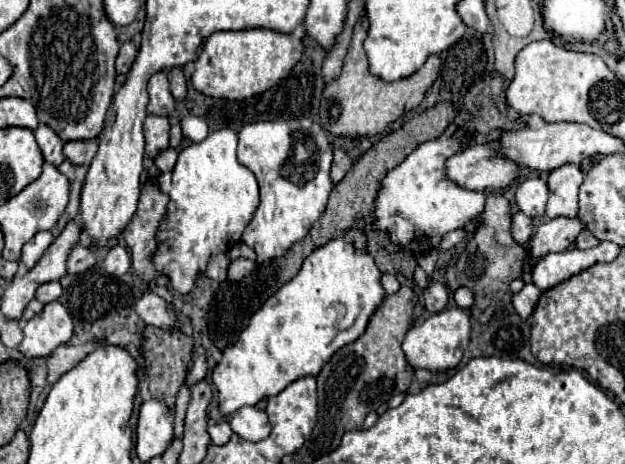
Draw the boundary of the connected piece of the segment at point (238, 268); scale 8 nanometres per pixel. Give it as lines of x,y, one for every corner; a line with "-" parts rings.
235,259
235,261
231,261
231,265
229,265
229,279
231,281
239,281
239,279
243,279
247,273
251,273
253,269
255,269
255,261
249,261
249,259

